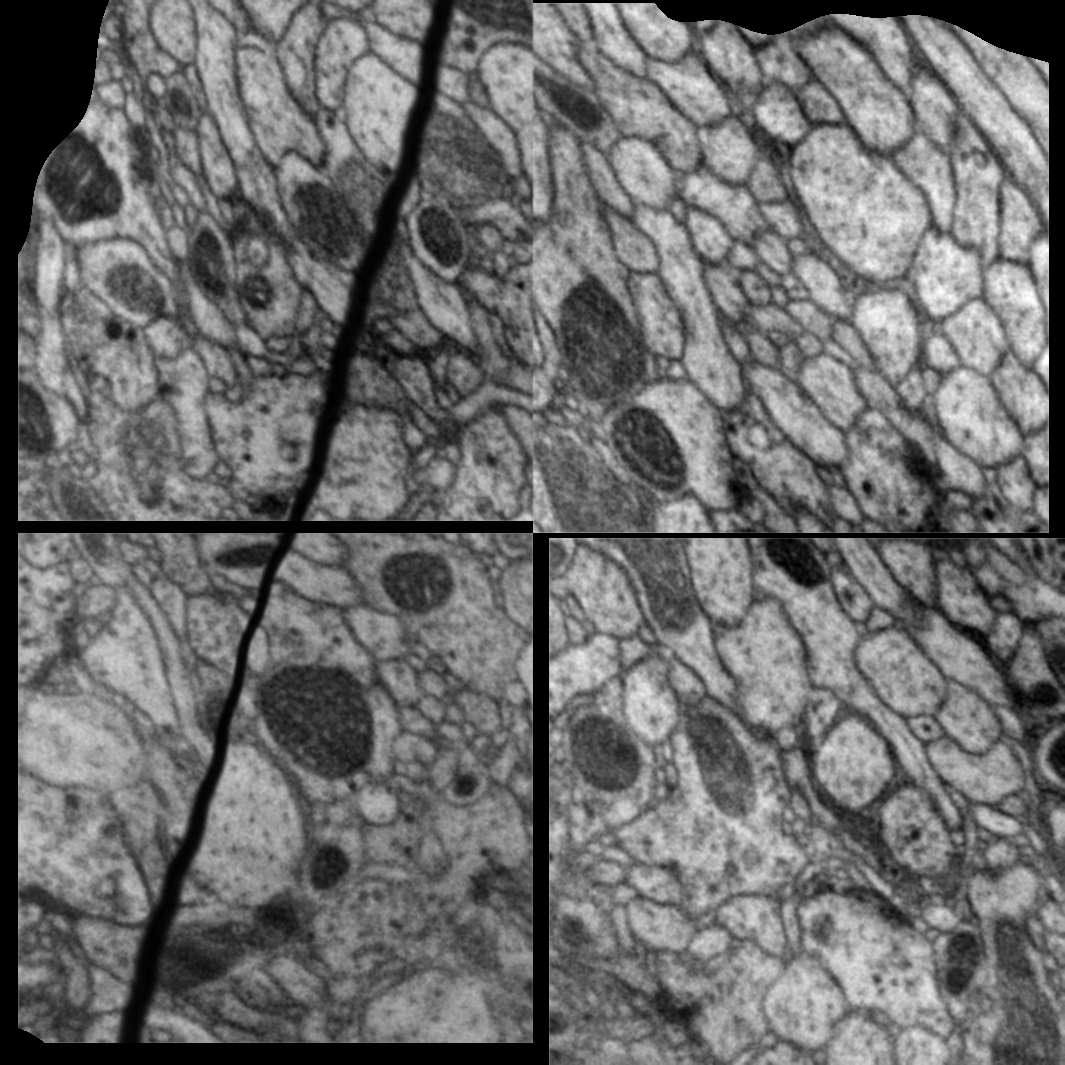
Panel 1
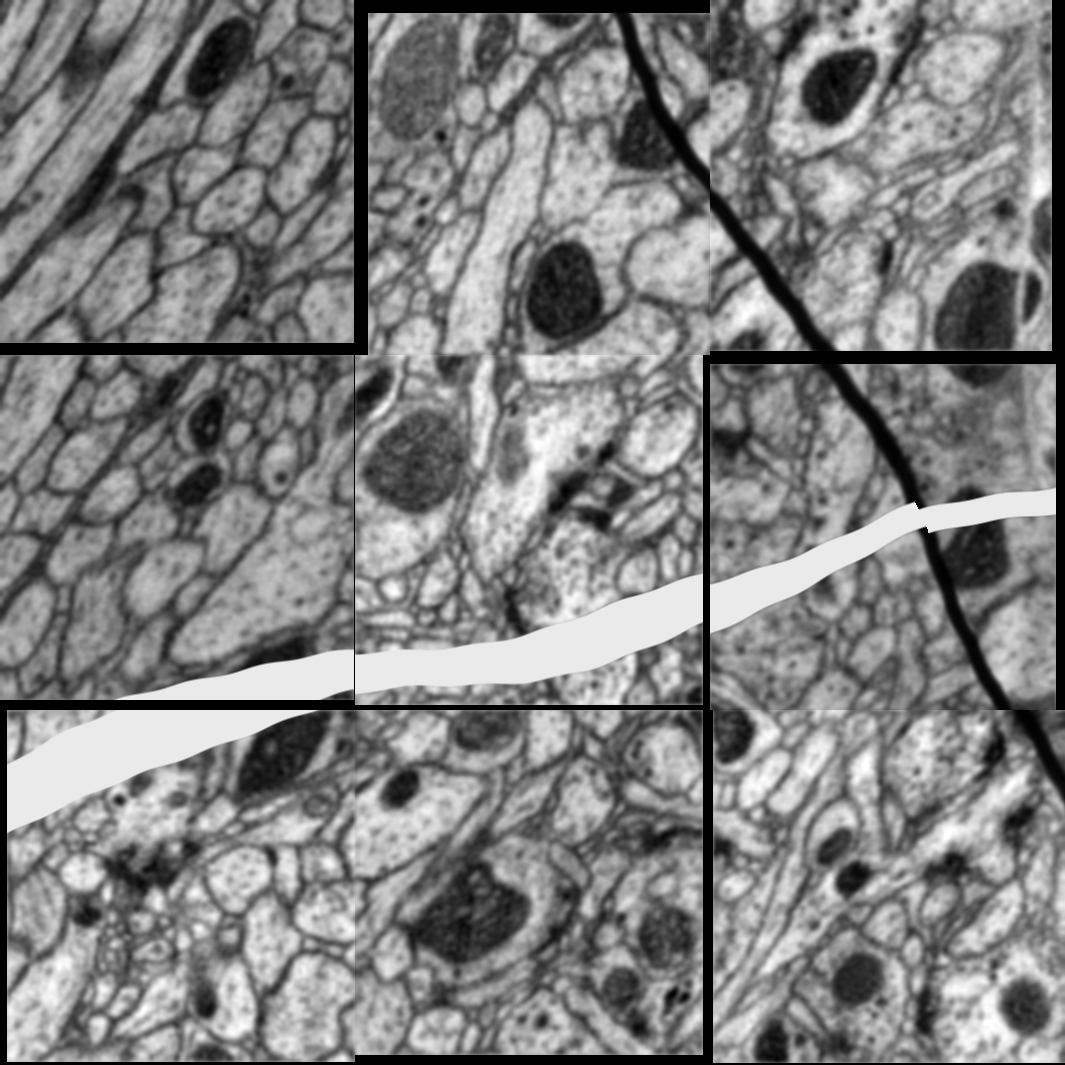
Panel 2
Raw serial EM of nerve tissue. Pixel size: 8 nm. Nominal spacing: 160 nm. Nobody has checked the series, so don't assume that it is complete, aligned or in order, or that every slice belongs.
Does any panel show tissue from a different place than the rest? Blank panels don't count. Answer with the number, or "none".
none

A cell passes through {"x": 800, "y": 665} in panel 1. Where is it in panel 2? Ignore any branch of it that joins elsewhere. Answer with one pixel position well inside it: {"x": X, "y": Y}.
{"x": 705, "y": 261}

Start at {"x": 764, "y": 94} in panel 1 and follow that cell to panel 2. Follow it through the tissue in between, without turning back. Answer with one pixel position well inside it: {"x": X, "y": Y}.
{"x": 116, "y": 397}

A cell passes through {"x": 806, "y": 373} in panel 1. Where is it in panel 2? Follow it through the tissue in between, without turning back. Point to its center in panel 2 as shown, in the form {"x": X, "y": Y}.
{"x": 332, "y": 304}

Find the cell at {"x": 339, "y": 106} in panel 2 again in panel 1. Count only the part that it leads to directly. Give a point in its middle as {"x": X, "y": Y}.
{"x": 1016, "y": 486}

